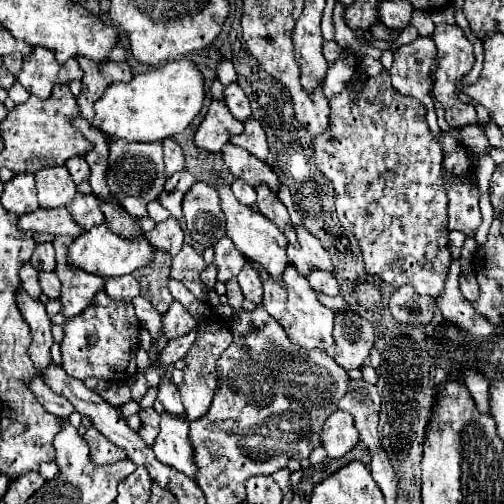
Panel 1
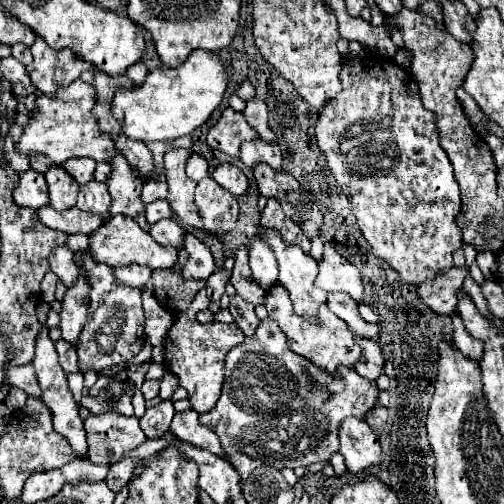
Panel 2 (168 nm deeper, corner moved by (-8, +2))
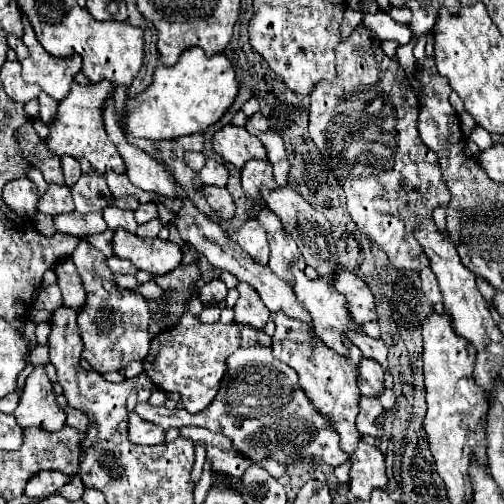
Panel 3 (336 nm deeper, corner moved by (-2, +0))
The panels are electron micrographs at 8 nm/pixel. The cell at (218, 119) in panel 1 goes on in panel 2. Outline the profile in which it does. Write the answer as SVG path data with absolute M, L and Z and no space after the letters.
M226 107L222 111L222 117L218 119L218 123L214 127L210 127L208 131L208 145L212 149L218 149L230 157L236 157L240 151L240 143L256 139L258 133L246 123L244 115Z

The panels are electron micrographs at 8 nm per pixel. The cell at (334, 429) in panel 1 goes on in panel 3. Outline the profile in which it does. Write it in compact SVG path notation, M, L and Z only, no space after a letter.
M364 441L358 443L358 449L350 455L352 469L350 469L350 493L356 499L370 499L374 489L386 489L386 465L384 455Z

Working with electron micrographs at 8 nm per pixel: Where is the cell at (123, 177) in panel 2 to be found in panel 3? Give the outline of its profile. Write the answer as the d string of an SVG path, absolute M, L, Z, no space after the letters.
M110 205L110 209L104 209L104 219L110 231L126 229L130 233L136 233L138 223L134 219L134 211L124 211L124 209L118 209L116 205Z

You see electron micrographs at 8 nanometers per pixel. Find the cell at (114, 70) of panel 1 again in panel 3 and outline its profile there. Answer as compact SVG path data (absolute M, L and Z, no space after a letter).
M108 99L104 113L106 113L104 115L106 133L110 135L110 139L114 141L114 145L118 147L118 153L122 155L122 159L126 163L126 175L128 175L130 183L144 191L150 191L150 193L158 193L158 195L172 197L172 199L178 197L170 171L164 165L160 165L154 157L146 155L146 151L142 151L126 141L120 125L118 125L112 99Z

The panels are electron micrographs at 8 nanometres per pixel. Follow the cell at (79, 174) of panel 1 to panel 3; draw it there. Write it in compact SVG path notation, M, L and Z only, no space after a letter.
M64 155L62 157L62 171L64 171L64 179L66 179L66 185L68 187L72 187L78 181L80 173L82 173L78 161L74 157L70 157L70 155Z

